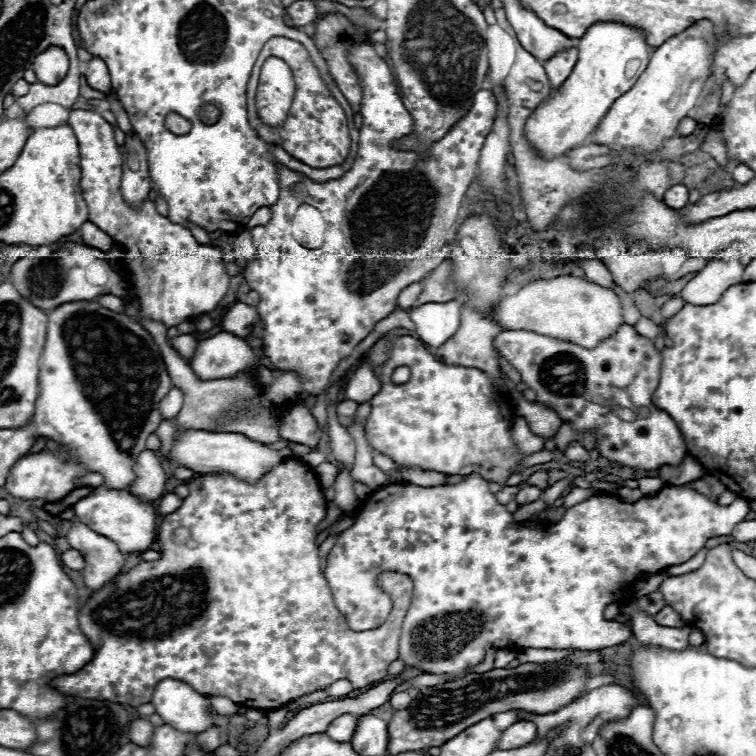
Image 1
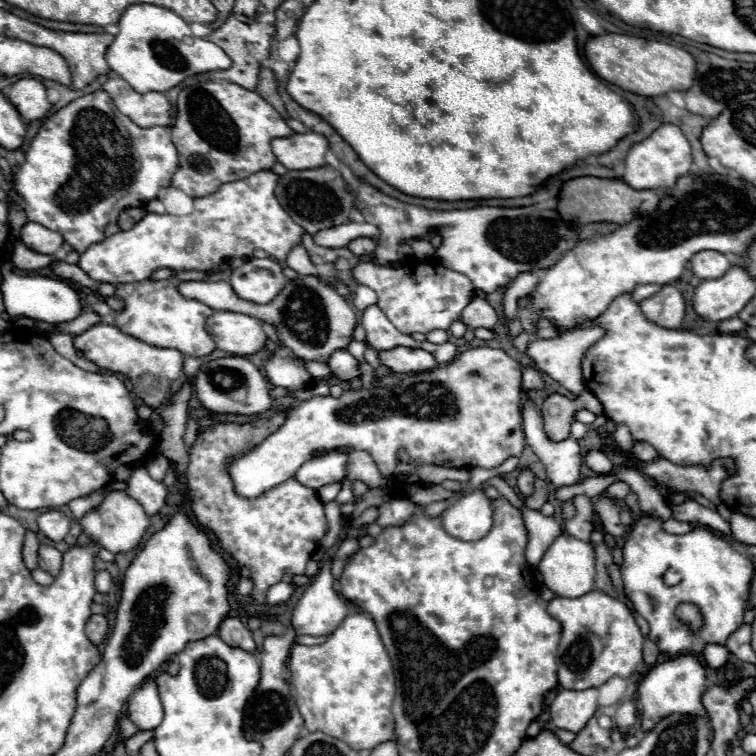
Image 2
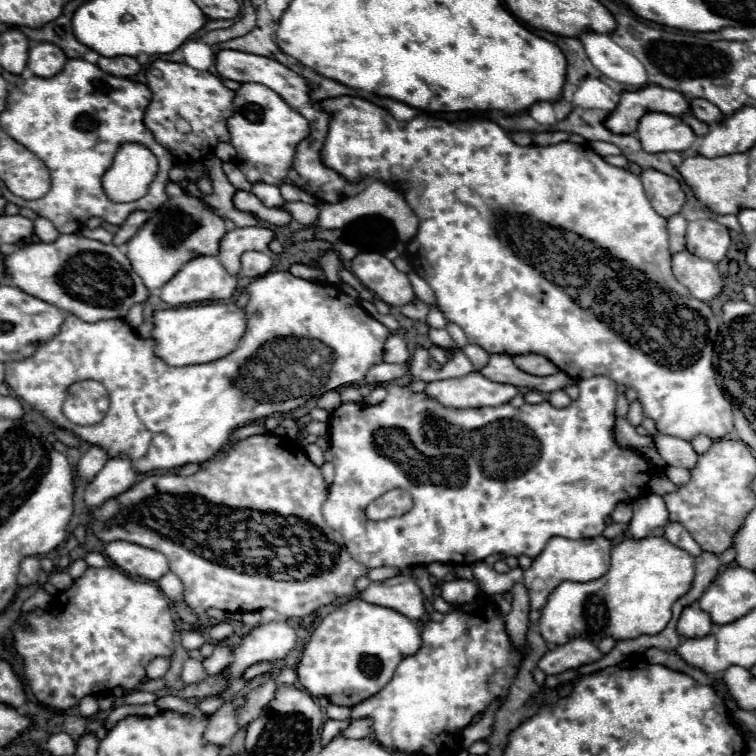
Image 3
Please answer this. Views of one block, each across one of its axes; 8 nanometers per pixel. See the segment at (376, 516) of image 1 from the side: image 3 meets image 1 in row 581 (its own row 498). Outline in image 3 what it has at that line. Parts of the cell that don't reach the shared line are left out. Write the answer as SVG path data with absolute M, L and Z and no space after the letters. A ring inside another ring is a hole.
M594 376L588 380L580 380L580 398L572 402L566 408L554 408L550 402L542 404L524 404L520 408L514 408L510 404L502 404L496 408L470 408L470 410L450 410L438 404L436 400L420 394L412 394L404 386L388 386L388 396L376 404L342 404L340 408L334 410L332 420L330 420L330 452L332 452L332 464L336 468L334 482L330 486L328 498L322 506L324 520L330 528L340 532L344 536L344 544L348 548L348 554L364 564L366 568L380 568L380 566L394 566L394 568L408 568L408 566L428 566L432 562L442 562L442 564L476 564L478 560L484 560L486 556L494 552L504 552L506 556L520 556L526 554L530 558L536 558L546 542L552 536L564 536L564 538L594 538L600 536L606 524L606 518L612 514L616 504L620 502L632 502L634 498L642 496L648 490L648 482L654 474L652 464L638 454L636 450L630 448L620 448L614 440L614 404L616 404L616 382L612 388L612 380L606 376ZM392 488L404 488L412 494L414 506L404 514L404 516L394 516L386 518L380 522L372 522L366 518L366 506L374 502L378 496Z

